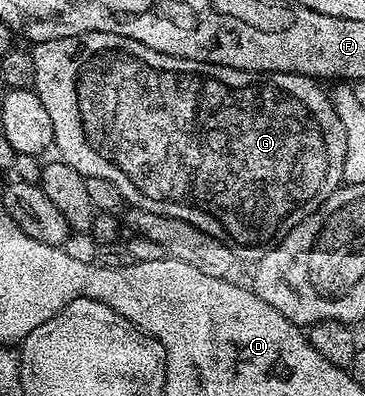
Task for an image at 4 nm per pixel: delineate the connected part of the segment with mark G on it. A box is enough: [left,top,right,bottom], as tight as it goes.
[30,32,345,264]

